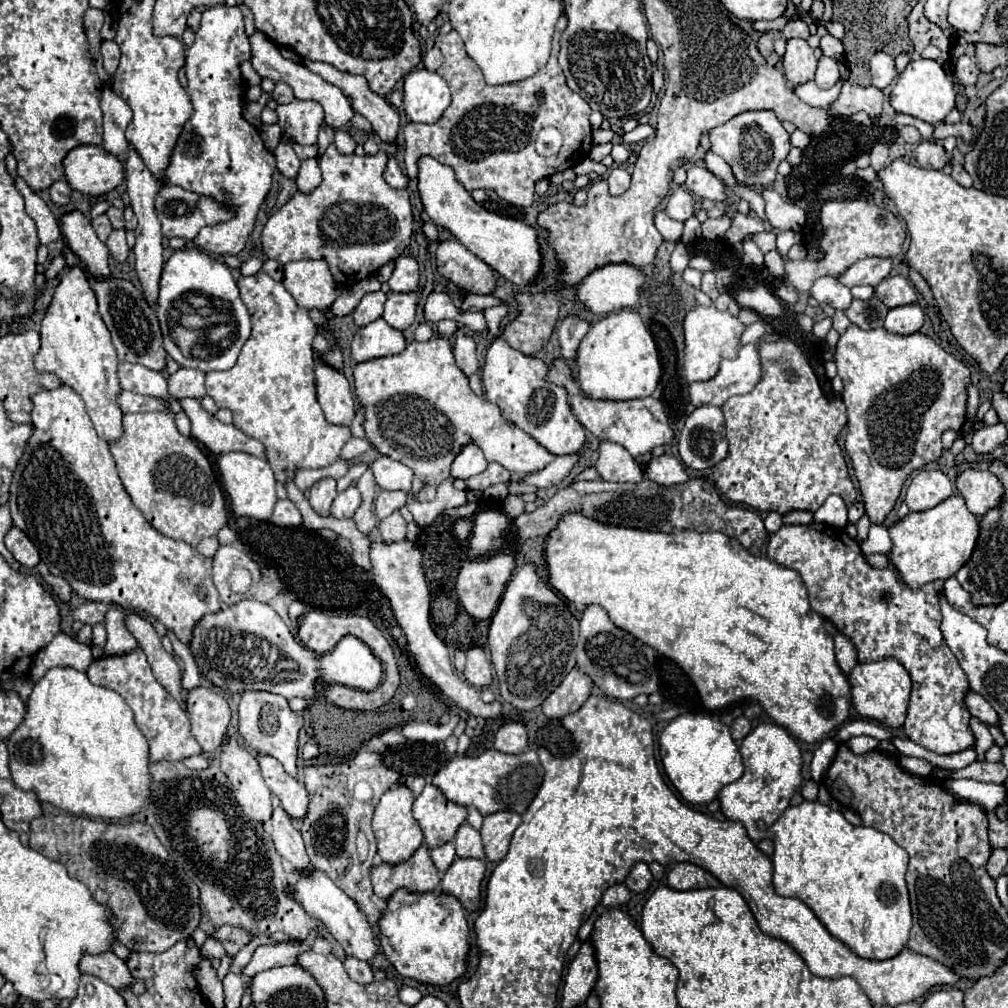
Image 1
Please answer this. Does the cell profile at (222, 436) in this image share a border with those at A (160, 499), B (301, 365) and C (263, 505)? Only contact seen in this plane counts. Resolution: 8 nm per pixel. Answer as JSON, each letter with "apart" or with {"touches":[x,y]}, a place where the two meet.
{"A":{"touches":[195,441]},"B":{"touches":[251,437]},"C":{"touches":[243,451]}}

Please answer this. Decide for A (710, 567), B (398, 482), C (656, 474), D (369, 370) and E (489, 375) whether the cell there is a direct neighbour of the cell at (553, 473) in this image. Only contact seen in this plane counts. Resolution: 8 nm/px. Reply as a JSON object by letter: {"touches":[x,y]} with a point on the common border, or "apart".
{"A":"apart","B":"apart","C":"apart","D":{"touches":[538,470]},"E":{"touches":[569,453]}}

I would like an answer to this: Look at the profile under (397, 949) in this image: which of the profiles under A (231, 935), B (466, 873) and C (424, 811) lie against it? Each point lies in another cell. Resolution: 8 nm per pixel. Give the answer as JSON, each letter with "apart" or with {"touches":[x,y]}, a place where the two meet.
{"A":"apart","B":{"touches":[456,897]},"C":"apart"}

